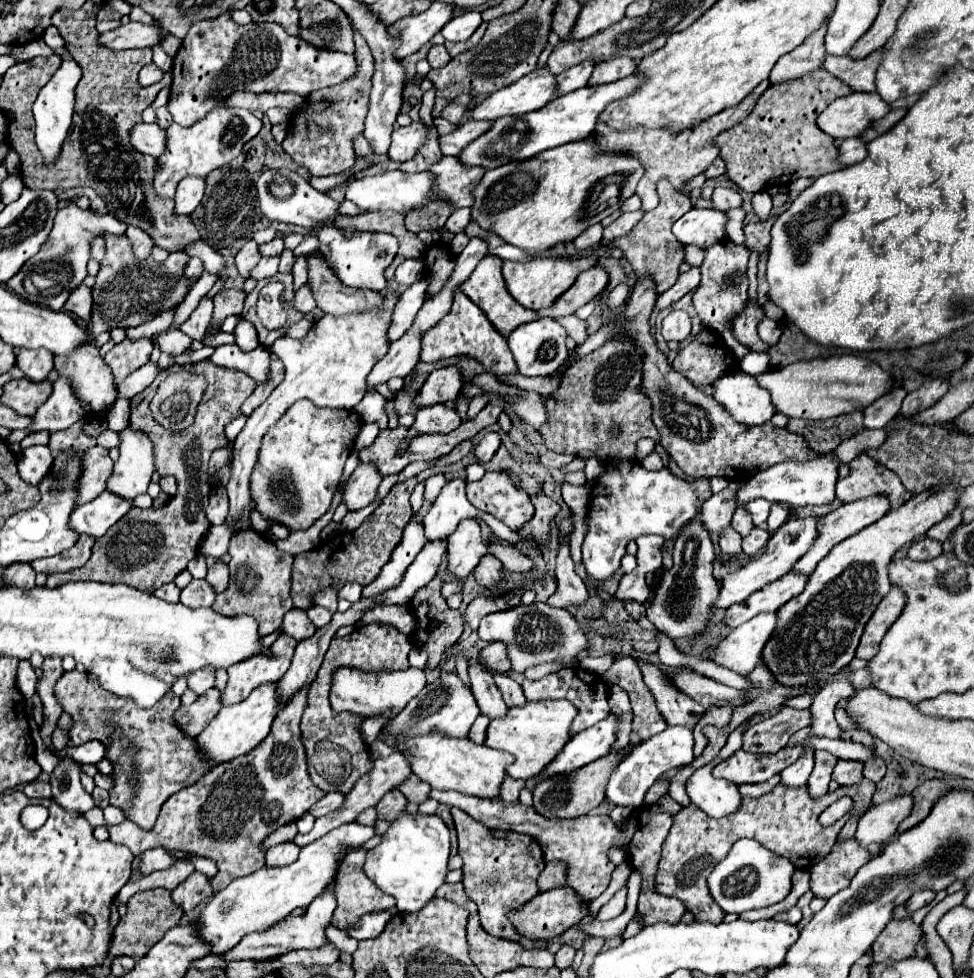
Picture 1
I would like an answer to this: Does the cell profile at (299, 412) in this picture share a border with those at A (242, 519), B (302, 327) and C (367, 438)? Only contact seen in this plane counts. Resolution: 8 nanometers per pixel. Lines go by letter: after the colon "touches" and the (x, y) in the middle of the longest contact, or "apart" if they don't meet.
A: touches (275, 423)
B: apart
C: touches (357, 435)

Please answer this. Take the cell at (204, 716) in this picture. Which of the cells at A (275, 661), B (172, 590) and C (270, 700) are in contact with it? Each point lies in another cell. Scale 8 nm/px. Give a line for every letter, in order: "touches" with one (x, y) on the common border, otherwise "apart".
A: touches (220, 698)
B: apart
C: touches (210, 721)

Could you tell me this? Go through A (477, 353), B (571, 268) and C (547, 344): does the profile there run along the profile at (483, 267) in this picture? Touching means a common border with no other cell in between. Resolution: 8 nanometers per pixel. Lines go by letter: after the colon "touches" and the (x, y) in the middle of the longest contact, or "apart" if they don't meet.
A: touches (483, 312)
B: touches (511, 294)
C: touches (521, 324)

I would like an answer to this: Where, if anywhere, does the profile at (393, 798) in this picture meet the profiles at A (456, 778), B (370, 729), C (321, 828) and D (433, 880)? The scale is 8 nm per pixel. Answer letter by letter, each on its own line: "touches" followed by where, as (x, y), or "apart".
A: apart
B: apart
C: touches (384, 795)
D: touches (393, 822)

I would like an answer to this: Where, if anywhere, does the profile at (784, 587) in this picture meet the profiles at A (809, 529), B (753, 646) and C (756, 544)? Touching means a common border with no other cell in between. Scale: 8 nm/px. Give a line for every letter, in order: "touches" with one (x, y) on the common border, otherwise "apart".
A: touches (759, 589)
B: touches (751, 618)
C: apart

